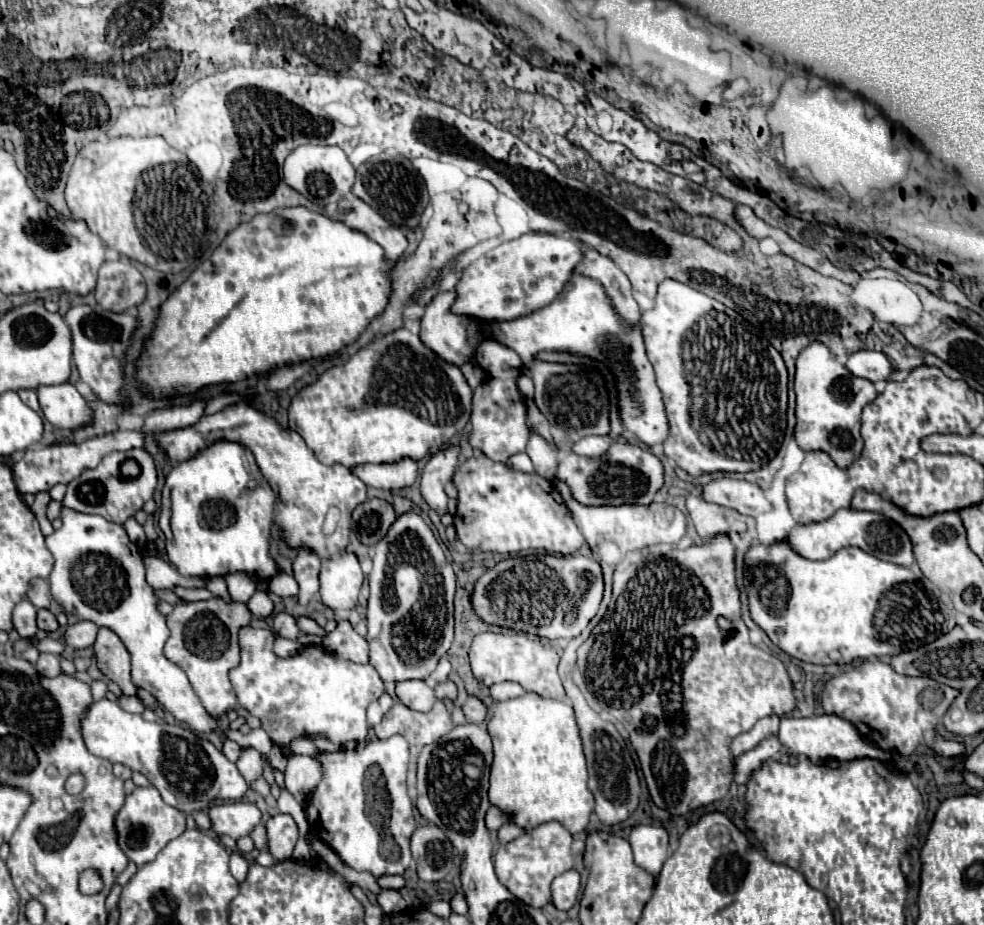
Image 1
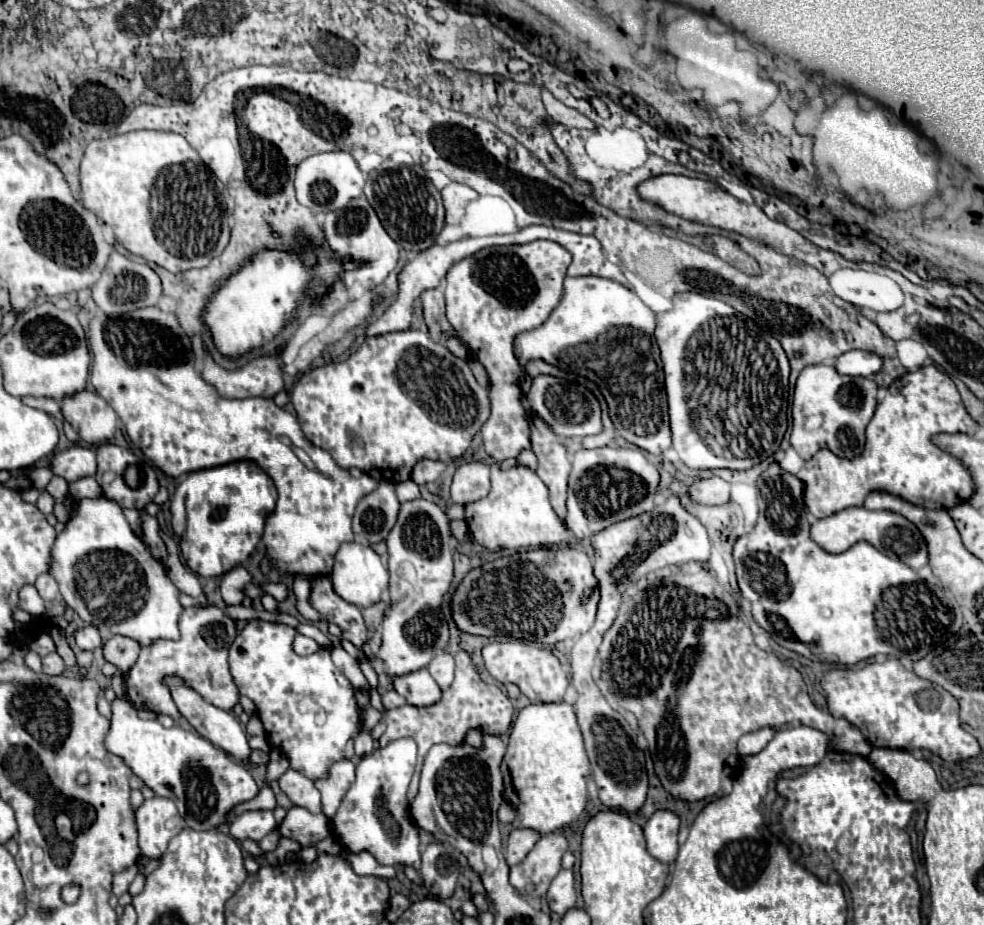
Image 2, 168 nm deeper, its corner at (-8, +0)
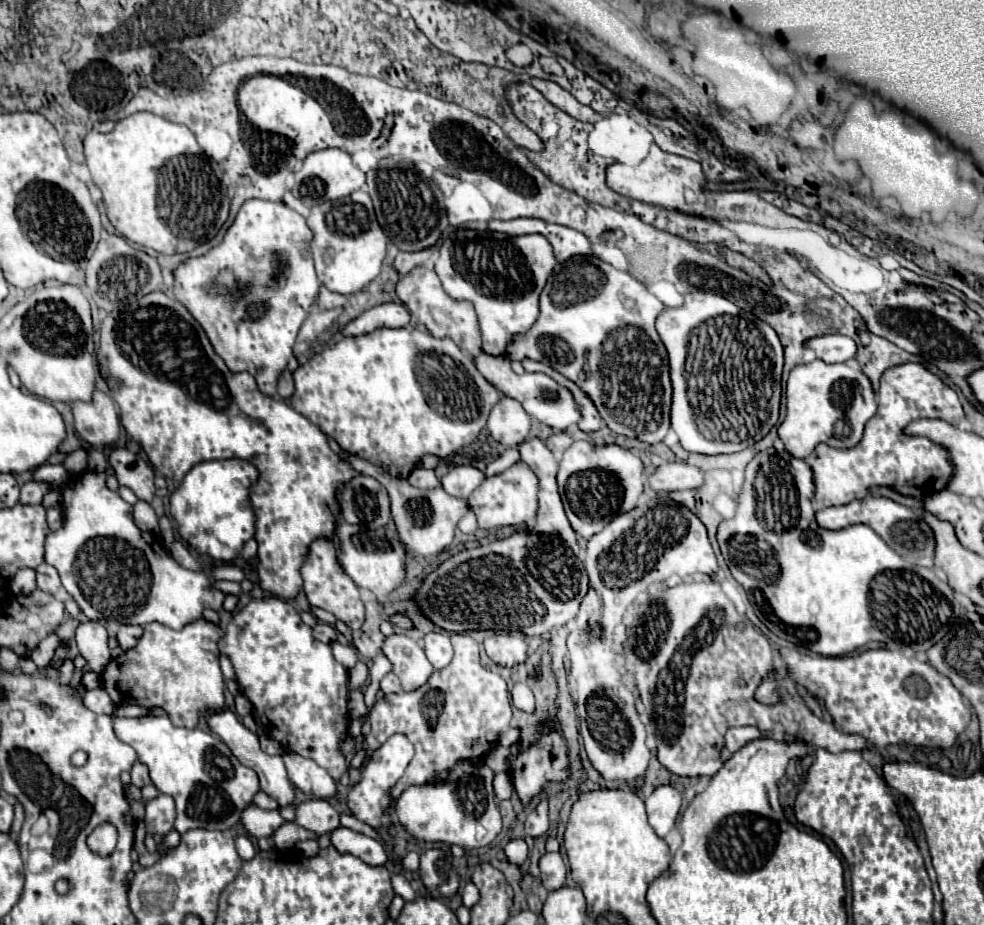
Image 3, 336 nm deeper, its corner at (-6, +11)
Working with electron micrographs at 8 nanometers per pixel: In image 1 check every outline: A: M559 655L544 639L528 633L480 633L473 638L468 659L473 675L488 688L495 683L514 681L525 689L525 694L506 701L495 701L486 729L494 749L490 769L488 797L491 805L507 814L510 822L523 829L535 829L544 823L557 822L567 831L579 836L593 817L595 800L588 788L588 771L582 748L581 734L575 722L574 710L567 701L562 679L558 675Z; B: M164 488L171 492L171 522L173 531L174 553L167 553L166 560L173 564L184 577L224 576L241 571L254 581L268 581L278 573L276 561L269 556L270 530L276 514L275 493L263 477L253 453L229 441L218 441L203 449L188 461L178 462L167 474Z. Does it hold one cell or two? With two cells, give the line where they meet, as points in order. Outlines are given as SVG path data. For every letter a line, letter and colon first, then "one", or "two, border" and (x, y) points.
A: two, border (525, 692), (530, 691), (538, 696), (566, 701)
B: one

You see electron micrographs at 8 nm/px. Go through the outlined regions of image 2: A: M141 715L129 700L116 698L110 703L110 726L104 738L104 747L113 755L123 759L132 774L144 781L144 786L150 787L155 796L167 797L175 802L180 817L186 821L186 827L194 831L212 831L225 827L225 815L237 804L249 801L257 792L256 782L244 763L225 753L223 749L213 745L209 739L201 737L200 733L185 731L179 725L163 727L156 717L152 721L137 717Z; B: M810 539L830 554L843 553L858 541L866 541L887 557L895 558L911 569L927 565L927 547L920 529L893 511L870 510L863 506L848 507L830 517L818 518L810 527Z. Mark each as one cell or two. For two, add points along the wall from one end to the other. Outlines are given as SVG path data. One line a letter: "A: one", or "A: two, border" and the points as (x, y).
A: one
B: one

